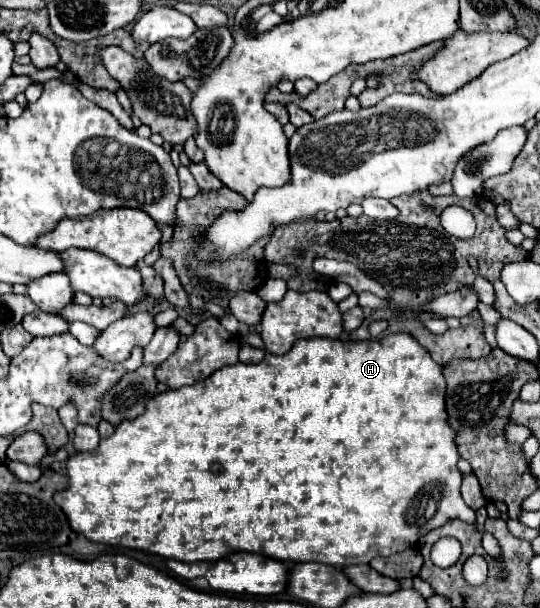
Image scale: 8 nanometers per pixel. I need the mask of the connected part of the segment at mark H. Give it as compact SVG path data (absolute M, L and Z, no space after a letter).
M400 332L370 342L344 342L332 338L298 340L284 356L266 352L264 360L258 364L238 362L234 366L224 366L202 382L156 394L146 402L144 414L116 426L112 436L100 440L98 450L78 452L68 458L66 470L70 484L54 496L54 502L64 510L70 528L74 532L82 532L92 542L140 548L144 552L182 562L210 562L224 558L226 554L234 554L234 550L250 550L280 562L322 562L342 568L352 564L370 564L376 556L404 552L414 546L420 536L452 518L460 518L468 524L476 522L476 512L468 508L460 496L462 474L456 466L460 454L454 442L454 430L446 420L444 394L446 380L442 368L410 334Z

